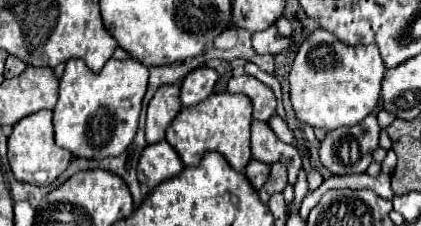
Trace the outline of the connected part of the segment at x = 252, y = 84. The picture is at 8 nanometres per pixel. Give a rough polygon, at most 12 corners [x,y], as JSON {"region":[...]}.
{"region":[[251,75],[231,77],[229,91],[253,101],[253,117],[275,113],[273,91]]}

